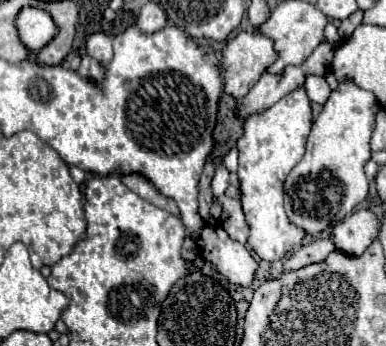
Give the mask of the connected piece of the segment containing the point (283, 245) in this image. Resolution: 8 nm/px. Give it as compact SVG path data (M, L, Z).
M304 89L288 93L272 107L246 117L244 133L238 139L236 147L240 153L238 159L238 179L240 179L240 193L242 193L242 209L250 227L248 235L248 249L252 249L260 259L274 263L280 261L290 249L302 245L306 231L296 227L286 211L284 211L284 179L286 173L302 159L306 137L312 125L312 111L310 101Z

